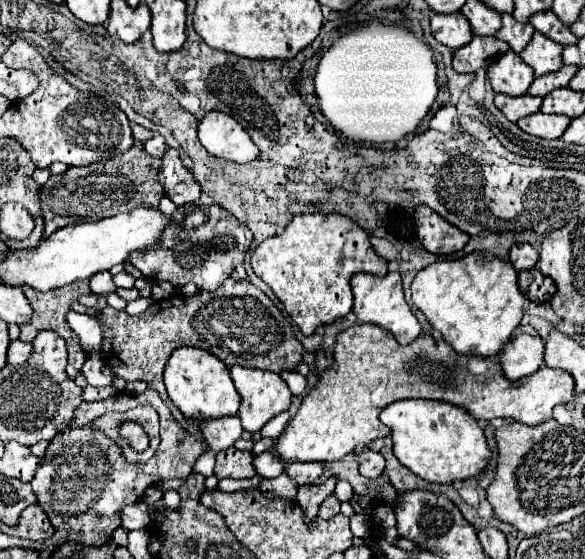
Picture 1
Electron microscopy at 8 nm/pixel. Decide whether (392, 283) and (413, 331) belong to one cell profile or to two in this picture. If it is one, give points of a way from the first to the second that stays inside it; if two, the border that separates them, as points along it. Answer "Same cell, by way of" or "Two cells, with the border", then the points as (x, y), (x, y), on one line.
Same cell, by way of (385, 302), (392, 314)

